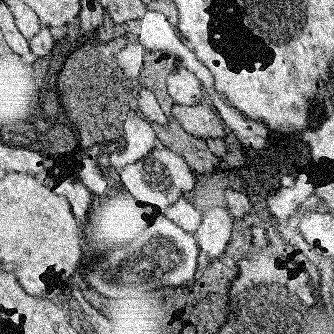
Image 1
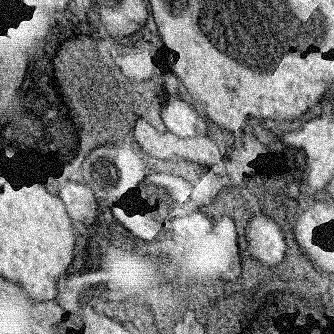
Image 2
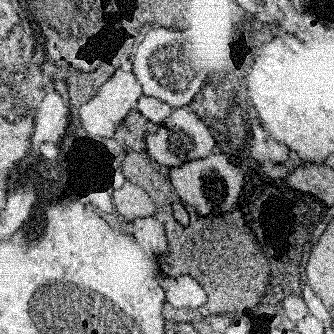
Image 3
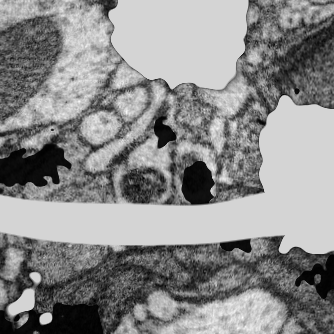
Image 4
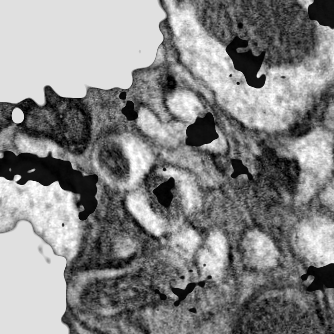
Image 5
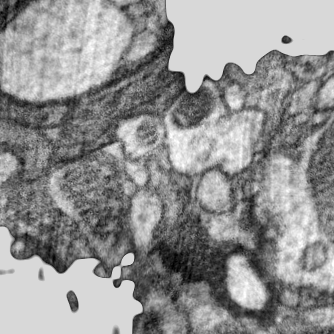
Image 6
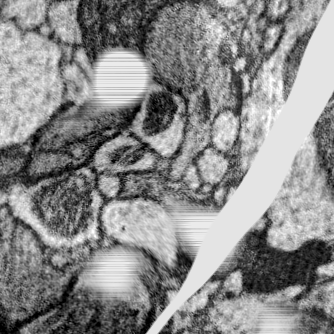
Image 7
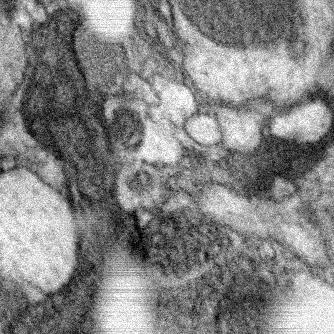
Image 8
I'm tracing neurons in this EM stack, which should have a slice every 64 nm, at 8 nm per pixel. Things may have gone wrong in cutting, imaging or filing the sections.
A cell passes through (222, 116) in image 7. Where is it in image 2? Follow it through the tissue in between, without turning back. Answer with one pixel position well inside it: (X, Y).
(181, 120)

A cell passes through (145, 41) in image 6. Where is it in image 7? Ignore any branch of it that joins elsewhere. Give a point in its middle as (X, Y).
(81, 89)

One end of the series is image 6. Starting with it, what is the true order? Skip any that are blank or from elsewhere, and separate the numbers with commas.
6, 8, 4, 7, 3, 1, 5, 2

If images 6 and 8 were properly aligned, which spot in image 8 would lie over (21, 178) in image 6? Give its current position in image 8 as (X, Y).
(154, 308)

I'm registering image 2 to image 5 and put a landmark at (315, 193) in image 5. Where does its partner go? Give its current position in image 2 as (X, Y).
(321, 183)

